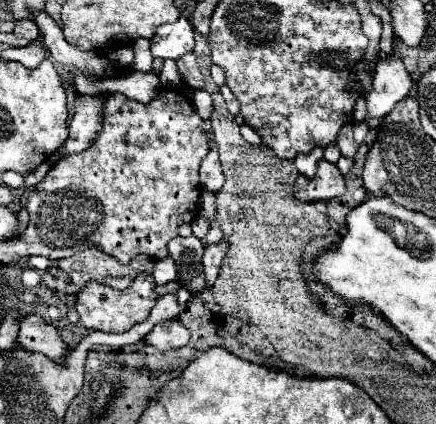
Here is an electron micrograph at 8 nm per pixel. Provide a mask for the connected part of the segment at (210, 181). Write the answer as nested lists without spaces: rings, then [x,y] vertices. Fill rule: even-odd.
[[[212,143],[212,153],[204,157],[202,167],[200,167],[200,189],[202,191],[220,191],[222,183],[224,183],[224,173],[222,173],[222,165],[218,159],[218,149]]]

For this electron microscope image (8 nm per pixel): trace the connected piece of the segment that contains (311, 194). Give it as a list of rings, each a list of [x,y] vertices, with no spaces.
[[[322,159],[318,161],[314,177],[298,175],[294,183],[294,197],[300,201],[330,201],[344,193],[344,177],[340,169]]]

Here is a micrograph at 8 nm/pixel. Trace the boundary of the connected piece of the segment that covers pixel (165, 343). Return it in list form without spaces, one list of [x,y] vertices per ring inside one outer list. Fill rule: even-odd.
[[[174,319],[174,321],[160,321],[144,337],[144,341],[148,345],[154,345],[154,347],[162,349],[162,351],[168,351],[168,349],[184,347],[190,341],[190,333],[178,319]]]

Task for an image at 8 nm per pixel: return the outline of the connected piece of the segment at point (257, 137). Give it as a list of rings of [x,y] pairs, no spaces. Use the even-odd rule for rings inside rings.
[[[242,125],[240,127],[240,133],[242,133],[242,137],[248,141],[248,143],[254,143],[254,145],[260,145],[262,143],[262,135],[258,133],[258,129],[252,129],[250,125]]]

